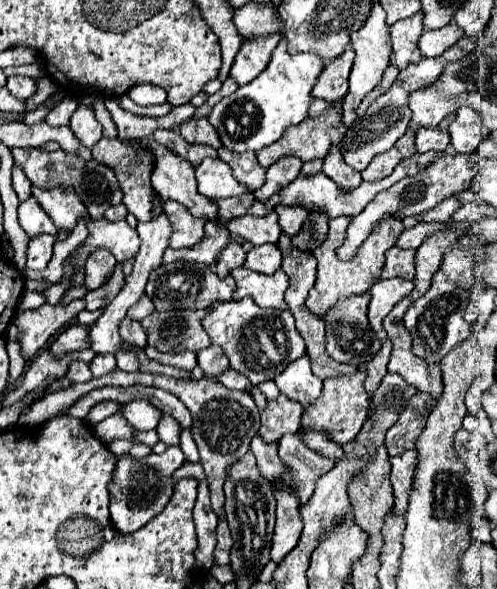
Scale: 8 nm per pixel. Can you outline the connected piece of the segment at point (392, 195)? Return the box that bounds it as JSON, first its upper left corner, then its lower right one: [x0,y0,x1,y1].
[336,153,480,259]

